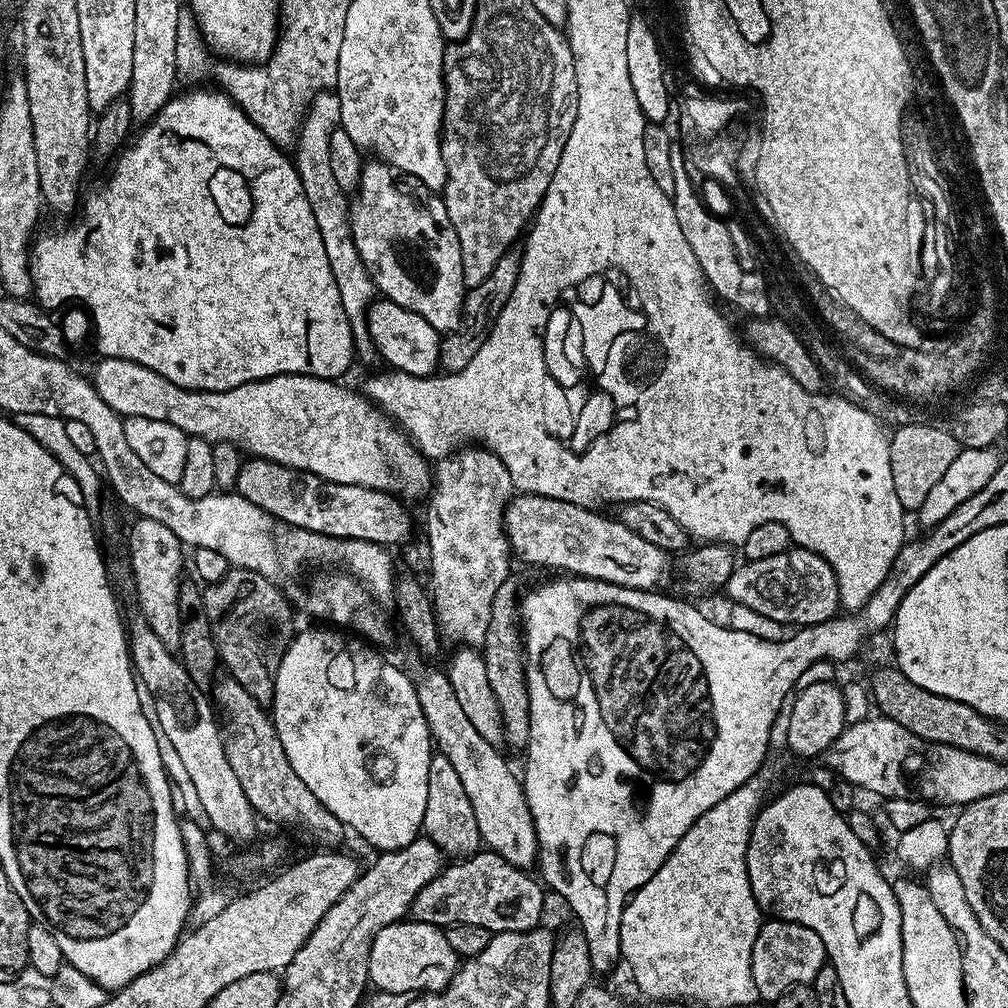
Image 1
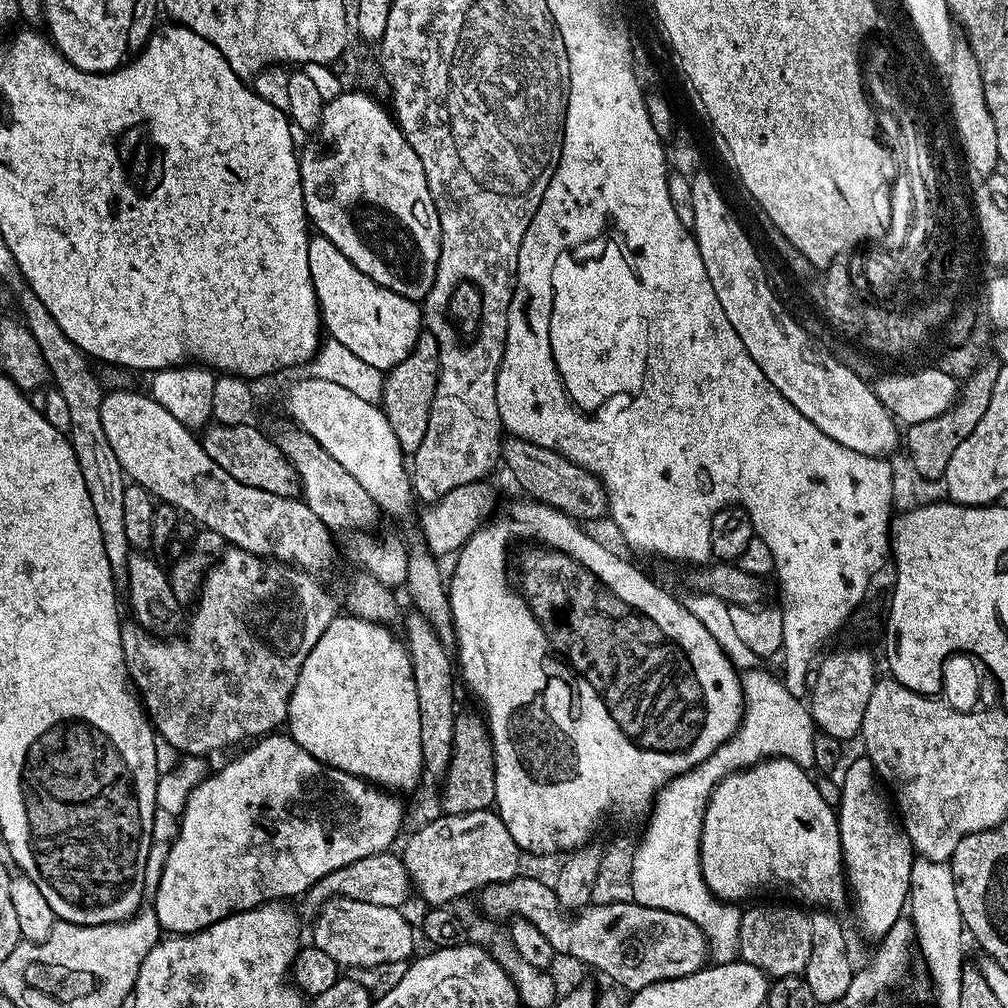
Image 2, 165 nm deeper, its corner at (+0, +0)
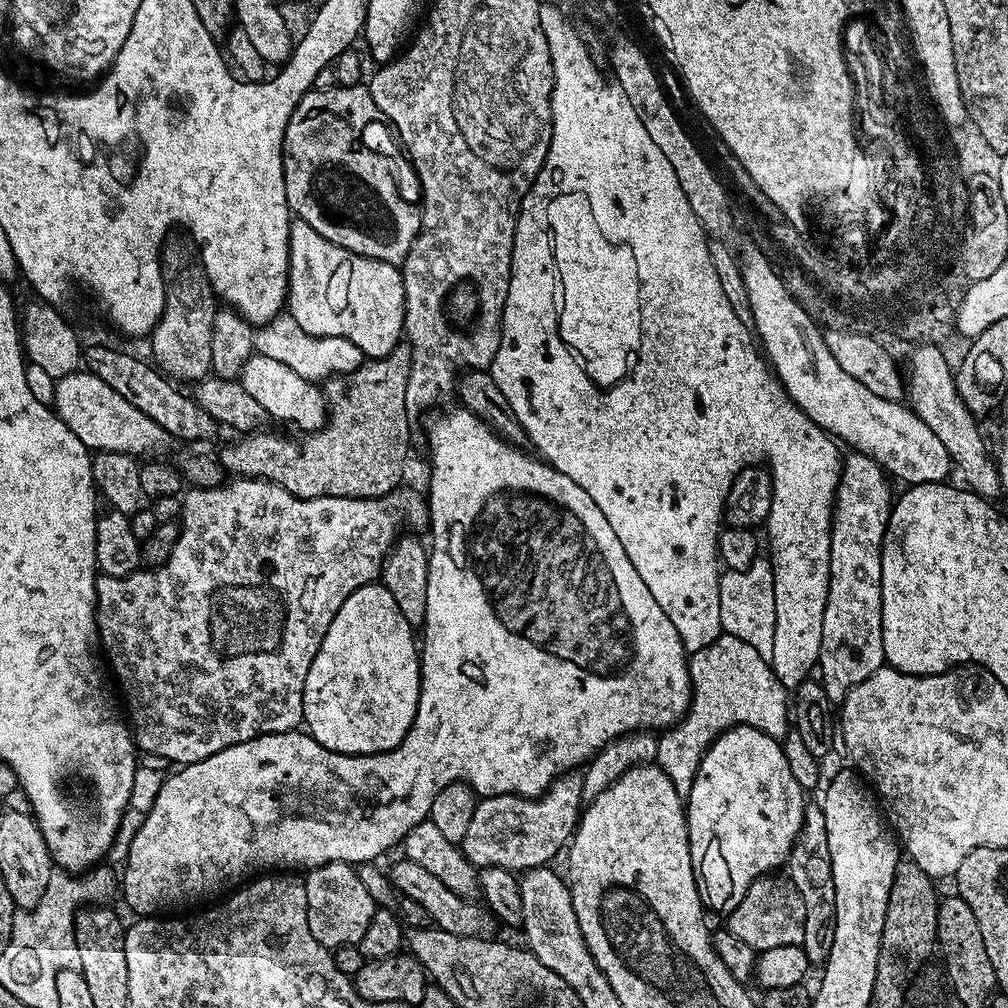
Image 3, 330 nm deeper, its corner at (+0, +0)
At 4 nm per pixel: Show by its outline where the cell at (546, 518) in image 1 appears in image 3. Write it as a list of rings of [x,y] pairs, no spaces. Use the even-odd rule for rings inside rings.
[[[232,478],[229,484],[224,483],[192,486],[183,493],[178,517],[180,536],[174,550],[170,550],[170,558],[166,558],[164,564],[155,565],[151,570],[137,570],[128,576],[100,574],[96,577],[98,644],[106,657],[107,667],[108,664],[112,667],[112,672],[120,683],[124,704],[128,707],[126,720],[130,725],[130,735],[141,753],[158,754],[176,766],[210,758],[210,754],[218,754],[230,746],[252,740],[255,736],[299,729],[304,719],[306,674],[310,670],[310,662],[314,662],[314,654],[318,654],[322,646],[322,638],[326,638],[326,630],[330,630],[330,622],[334,622],[334,614],[338,614],[338,606],[342,606],[344,599],[354,590],[381,579],[384,557],[392,551],[392,545],[398,539],[396,527],[399,524],[408,523],[412,530],[420,530],[416,528],[428,524],[425,493],[415,492],[412,488],[404,488],[405,486],[397,487],[388,495],[375,500],[337,496],[303,500],[290,494],[282,486],[271,484],[269,480]]]

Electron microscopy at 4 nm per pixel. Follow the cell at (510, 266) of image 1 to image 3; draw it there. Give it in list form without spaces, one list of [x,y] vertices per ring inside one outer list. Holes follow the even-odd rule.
[[[401,342],[388,356],[369,359],[353,372],[329,376],[322,384],[326,401],[323,428],[305,435],[301,444],[288,436],[275,436],[272,432],[264,433],[264,430],[241,435],[237,444],[230,445],[218,456],[219,463],[227,471],[229,468],[232,474],[269,480],[271,484],[282,486],[287,492],[303,500],[323,496],[375,500],[388,495],[401,483],[400,475],[404,472],[404,459],[408,456],[408,443],[412,440],[412,432],[408,429],[410,417],[406,406],[406,394],[413,363],[412,345]]]

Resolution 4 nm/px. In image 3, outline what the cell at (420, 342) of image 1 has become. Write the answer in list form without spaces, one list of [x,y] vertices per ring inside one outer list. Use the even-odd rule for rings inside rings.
[[[299,218],[293,219],[288,226],[288,298],[286,301],[286,312],[294,318],[294,322],[298,322],[298,326],[302,326],[302,330],[306,330],[306,334],[311,336],[341,336],[350,342],[354,342],[354,346],[358,346],[358,350],[364,352],[365,357],[379,358],[388,356],[396,349],[396,345],[401,343],[404,336],[404,274],[397,265],[390,262],[382,262],[374,258],[366,258],[354,254],[350,250],[346,250],[342,246],[338,246],[334,242],[330,242],[326,238],[322,238],[322,234],[318,234],[314,230],[314,226],[310,226],[305,220]]]

